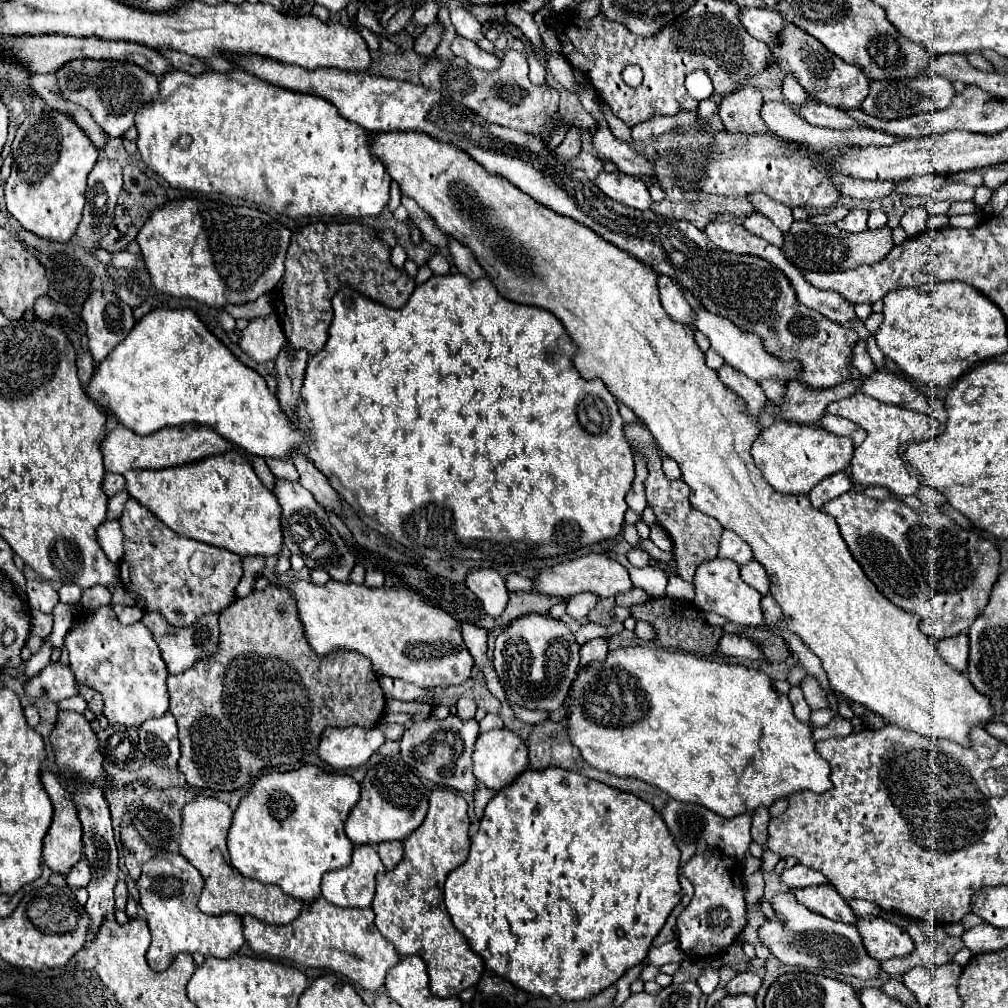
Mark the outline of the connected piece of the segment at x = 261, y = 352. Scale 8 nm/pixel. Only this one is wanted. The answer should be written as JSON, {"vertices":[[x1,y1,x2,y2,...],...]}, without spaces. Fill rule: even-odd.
{"vertices":[[276,314,254,318,240,332,240,348,256,362,276,360,284,344,286,338,284,338,282,322]]}

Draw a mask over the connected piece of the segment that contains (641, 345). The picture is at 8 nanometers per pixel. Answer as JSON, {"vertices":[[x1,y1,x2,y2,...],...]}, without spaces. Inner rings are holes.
{"vertices":[[372,134,372,138,374,154,382,158,392,180,400,184,402,194,416,200,444,234,474,252,500,296,518,304,540,306,564,324,580,348,574,360,580,376,584,380,600,378,610,394,646,424,660,450,678,462,682,480,692,488,690,504,706,516,716,518,724,528,736,532,752,546,754,558,768,572,770,594,782,612,790,616,790,630,822,660,832,690,880,714,890,724,916,730,928,738,968,744,968,730,976,724,984,726,992,718,990,700,978,694,966,674,940,658,934,642,920,632,920,618,916,614,900,610,868,582,840,538,836,520,830,514,816,510,804,494,778,494,764,480,750,456,750,448,760,434,758,420,746,410,744,400,720,382,716,370,706,366,704,352,696,346,692,328,666,314,658,298,658,274,630,252,606,242,588,226,556,214,528,198,522,190,516,190,510,182,504,182,504,178,488,174,468,154,460,154,460,150,444,146,444,142,432,142,424,134]]}

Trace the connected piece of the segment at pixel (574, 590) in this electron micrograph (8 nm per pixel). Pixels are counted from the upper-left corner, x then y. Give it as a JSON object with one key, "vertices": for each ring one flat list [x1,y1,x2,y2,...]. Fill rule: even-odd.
{"vertices":[[588,554,574,560,566,560,550,568,542,568,532,578,532,582,534,582,534,592,546,594,546,596,558,596,558,598,572,598,574,594,580,594,580,592,596,592,598,596,608,598,632,588,628,570,604,554]]}

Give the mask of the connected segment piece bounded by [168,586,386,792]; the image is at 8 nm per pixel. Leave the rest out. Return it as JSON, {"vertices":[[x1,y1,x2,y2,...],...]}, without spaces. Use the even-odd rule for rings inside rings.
{"vertices":[[268,586,262,592,252,592,246,598,238,598,228,610,220,614,220,638,218,638,218,650,206,658,200,658,186,674,178,676,168,676,168,694,170,694,170,714,178,722,178,740,180,740,180,760,178,760,178,770,184,774,184,780,188,786,196,788,210,788,210,790,238,790,246,784,250,784,254,778,260,776,264,768,270,766,286,766,286,764,298,764,312,752,316,752,320,744,320,736,328,726,334,728,346,728,346,726,360,726,360,728,374,728,384,716,386,716,386,698,384,692,378,684,378,678,372,670,372,662,364,658,360,652,354,650,336,650,326,656,318,656,312,646,308,644,302,620,298,616,298,606,296,600,292,598,290,590,284,586],[278,608,284,610,284,614,278,614]]}

